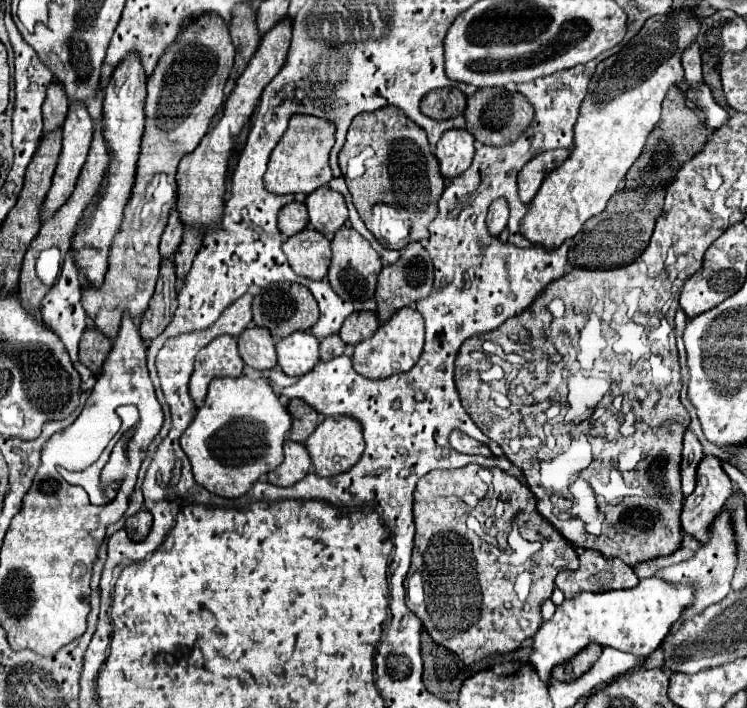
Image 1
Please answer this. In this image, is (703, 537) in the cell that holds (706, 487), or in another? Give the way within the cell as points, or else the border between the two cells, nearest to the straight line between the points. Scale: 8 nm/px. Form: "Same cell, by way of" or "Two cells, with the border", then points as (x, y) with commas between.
Same cell, by way of (704, 522)

